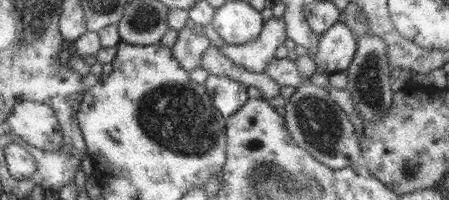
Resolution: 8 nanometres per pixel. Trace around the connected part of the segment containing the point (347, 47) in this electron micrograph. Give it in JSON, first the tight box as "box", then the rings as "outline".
{"box":[293,22,356,74],"outline":[[[342,22],[331,24],[318,37],[315,54],[309,56],[301,46],[295,46],[293,51],[299,55],[306,55],[316,64],[316,70],[324,70],[329,74],[347,70],[356,48],[353,32]]]}

